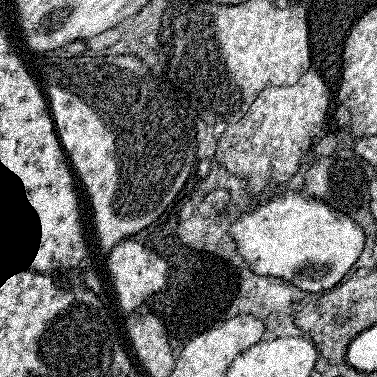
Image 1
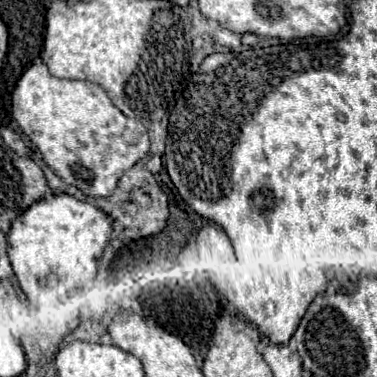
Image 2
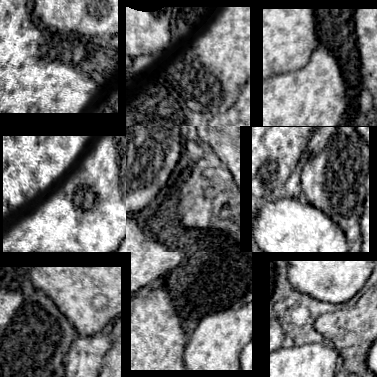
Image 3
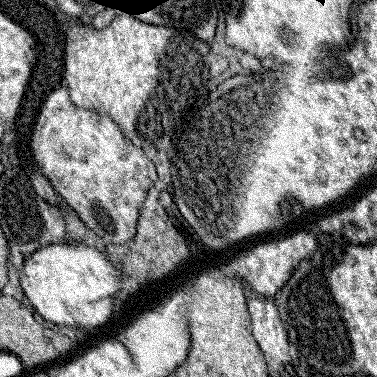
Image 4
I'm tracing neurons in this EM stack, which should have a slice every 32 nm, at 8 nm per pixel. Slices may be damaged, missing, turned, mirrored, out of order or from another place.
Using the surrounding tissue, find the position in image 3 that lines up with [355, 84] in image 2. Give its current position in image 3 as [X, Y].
[23, 73]

